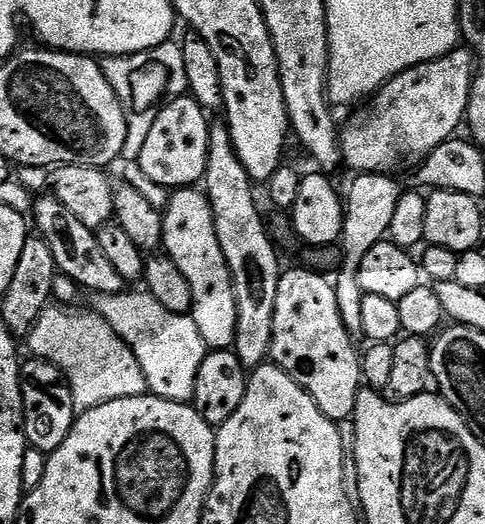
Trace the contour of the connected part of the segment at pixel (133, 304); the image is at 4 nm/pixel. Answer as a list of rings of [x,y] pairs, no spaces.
[[[129,291],[97,293],[92,299],[92,310],[110,325],[137,357],[148,390],[165,400],[190,402],[194,395],[197,372],[209,352],[191,316],[170,312],[146,291],[133,294]]]

